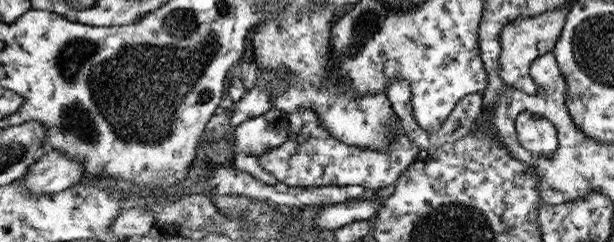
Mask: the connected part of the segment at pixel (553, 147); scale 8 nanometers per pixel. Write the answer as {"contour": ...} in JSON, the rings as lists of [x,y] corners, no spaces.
{"contour":[[[521,113],[516,120],[517,139],[535,157],[553,157],[559,147],[557,130],[545,118],[535,113]]]}

